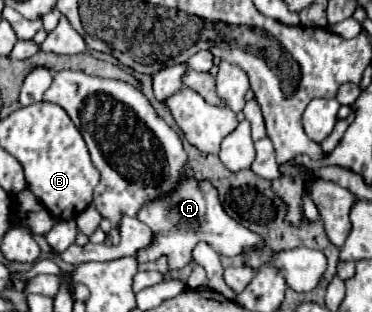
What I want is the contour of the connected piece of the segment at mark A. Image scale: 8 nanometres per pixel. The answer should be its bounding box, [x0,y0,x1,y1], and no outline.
[136,177,262,269]

